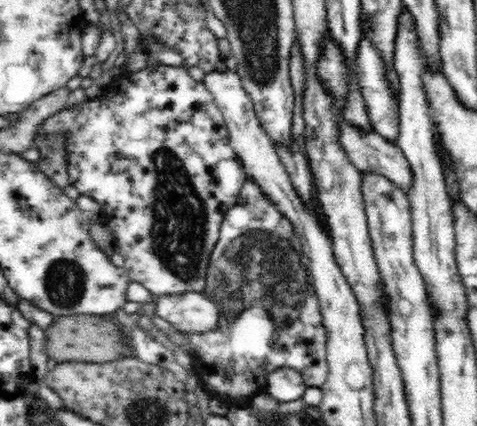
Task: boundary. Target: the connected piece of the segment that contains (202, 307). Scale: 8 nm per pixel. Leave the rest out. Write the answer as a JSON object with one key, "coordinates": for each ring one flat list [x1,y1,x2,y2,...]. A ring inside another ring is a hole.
{"coordinates":[[203,292,154,295,157,314,185,332,202,332,215,325,217,308]]}

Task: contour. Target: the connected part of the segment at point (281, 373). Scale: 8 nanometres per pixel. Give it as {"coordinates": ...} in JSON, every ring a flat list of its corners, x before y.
{"coordinates":[[277,368,268,374,266,392,279,402,290,402,290,400,302,398,306,388,301,372,293,368]]}

